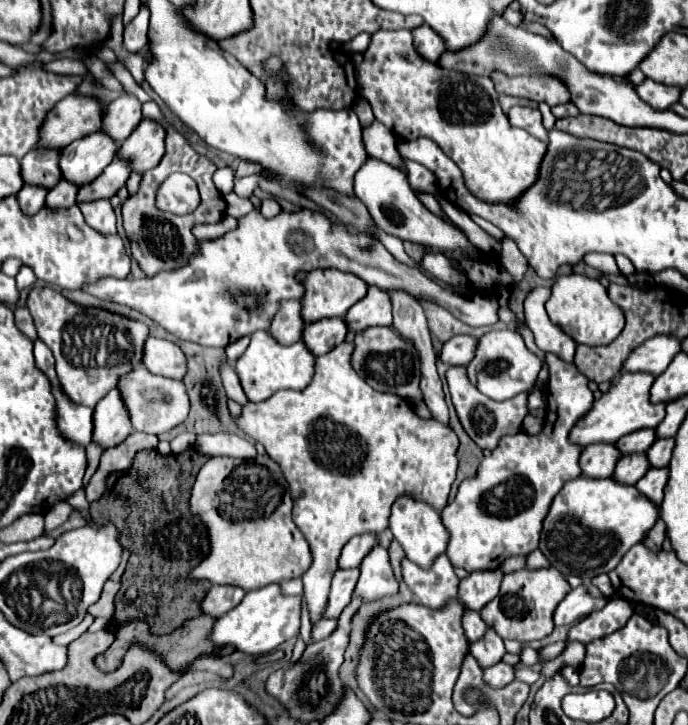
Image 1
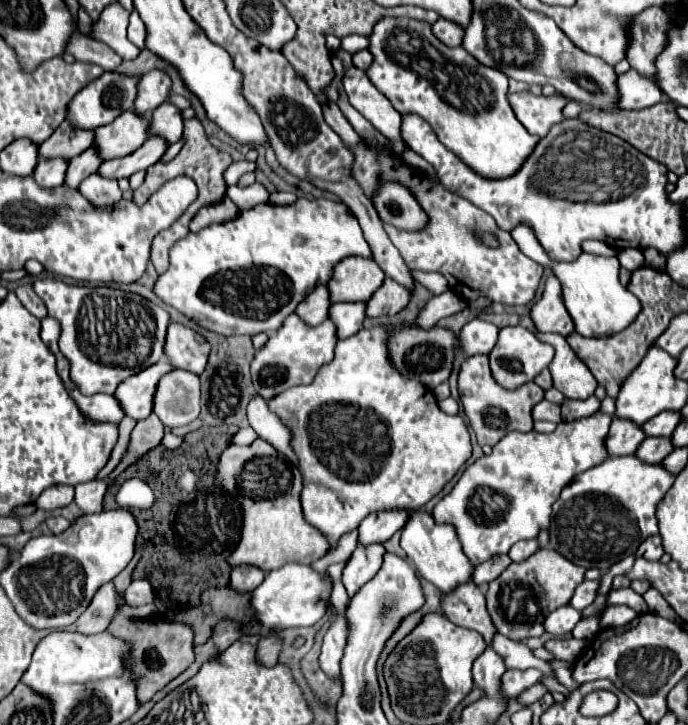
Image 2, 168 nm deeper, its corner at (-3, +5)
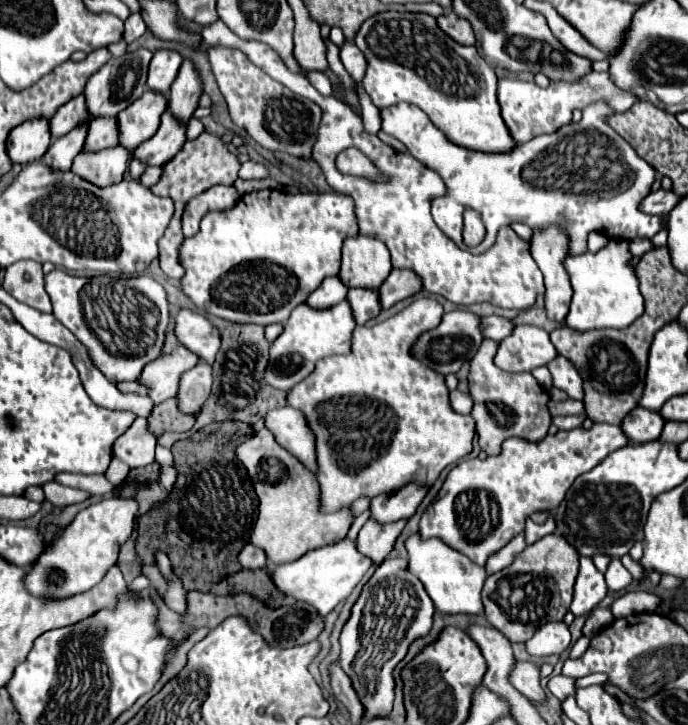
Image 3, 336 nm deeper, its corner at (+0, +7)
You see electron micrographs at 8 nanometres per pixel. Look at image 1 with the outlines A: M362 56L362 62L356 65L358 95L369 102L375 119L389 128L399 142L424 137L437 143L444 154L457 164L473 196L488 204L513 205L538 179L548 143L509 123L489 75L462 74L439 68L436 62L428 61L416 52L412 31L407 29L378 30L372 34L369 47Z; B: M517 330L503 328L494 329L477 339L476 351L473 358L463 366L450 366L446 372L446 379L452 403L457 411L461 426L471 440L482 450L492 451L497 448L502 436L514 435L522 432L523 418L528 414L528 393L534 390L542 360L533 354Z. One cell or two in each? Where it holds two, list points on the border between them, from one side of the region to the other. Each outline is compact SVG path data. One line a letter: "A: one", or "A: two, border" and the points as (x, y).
A: one
B: two, border (465, 367), (467, 378), (484, 395), (492, 399), (507, 399), (521, 392), (527, 393)

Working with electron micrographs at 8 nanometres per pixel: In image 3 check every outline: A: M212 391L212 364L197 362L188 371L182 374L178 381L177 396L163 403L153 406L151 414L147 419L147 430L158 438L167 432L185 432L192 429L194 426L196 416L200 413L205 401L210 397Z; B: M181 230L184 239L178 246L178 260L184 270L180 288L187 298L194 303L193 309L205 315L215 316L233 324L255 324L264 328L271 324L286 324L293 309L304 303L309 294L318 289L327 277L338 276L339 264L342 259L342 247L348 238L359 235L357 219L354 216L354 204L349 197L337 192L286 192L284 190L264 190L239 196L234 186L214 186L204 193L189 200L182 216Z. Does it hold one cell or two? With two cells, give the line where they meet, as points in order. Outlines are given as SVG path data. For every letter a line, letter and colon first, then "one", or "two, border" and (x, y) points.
A: two, border (176, 397), (176, 408), (180, 412), (195, 416)
B: two, border (240, 196), (231, 208), (208, 212), (200, 220), (197, 231), (184, 238)

